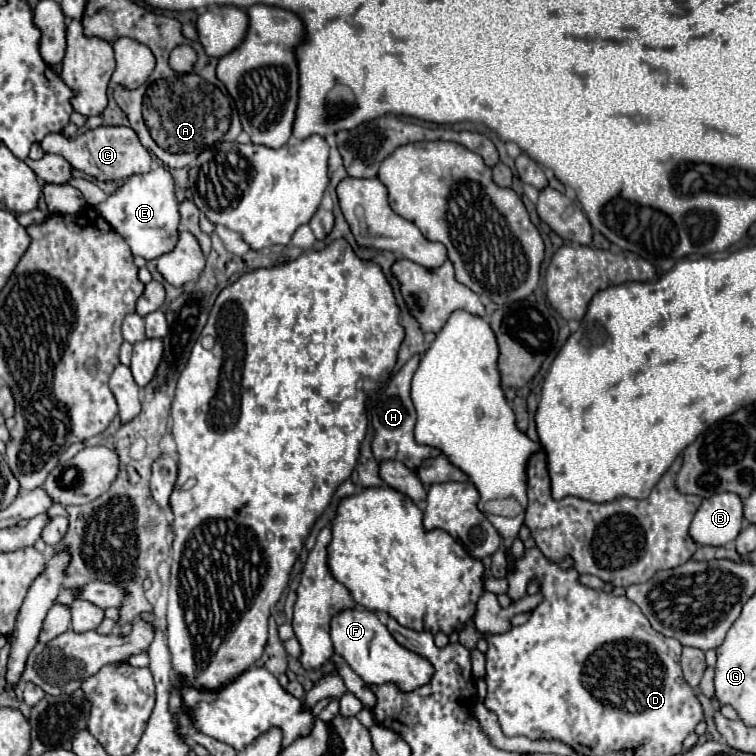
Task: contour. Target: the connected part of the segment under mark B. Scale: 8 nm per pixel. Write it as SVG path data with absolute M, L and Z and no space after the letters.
M715 494L705 498L693 516L689 534L699 546L725 546L741 532L743 504L737 494Z

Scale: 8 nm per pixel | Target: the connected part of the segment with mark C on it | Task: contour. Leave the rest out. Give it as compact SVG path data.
M101 126L87 130L77 138L65 138L63 134L49 134L41 142L41 148L51 154L63 156L71 168L81 170L89 178L101 182L119 182L131 178L133 174L147 174L151 170L151 154L141 146L137 134L125 126Z

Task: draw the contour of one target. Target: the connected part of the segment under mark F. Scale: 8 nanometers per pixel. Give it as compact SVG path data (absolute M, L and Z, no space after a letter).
M347 608L341 610L331 618L331 640L333 648L339 656L347 660L347 664L367 682L367 684L383 684L383 682L395 682L401 690L415 690L417 686L429 682L433 668L431 664L401 648L395 638L389 634L389 630L379 622L375 612L363 610L363 608Z

